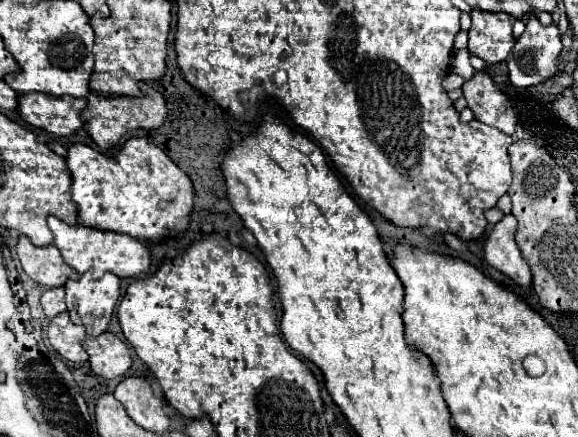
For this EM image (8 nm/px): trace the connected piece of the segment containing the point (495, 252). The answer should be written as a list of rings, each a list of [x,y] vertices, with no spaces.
[[[504,215],[484,243],[486,261],[500,273],[508,275],[516,285],[532,287],[532,273],[514,241],[514,233],[516,219],[512,215]]]

